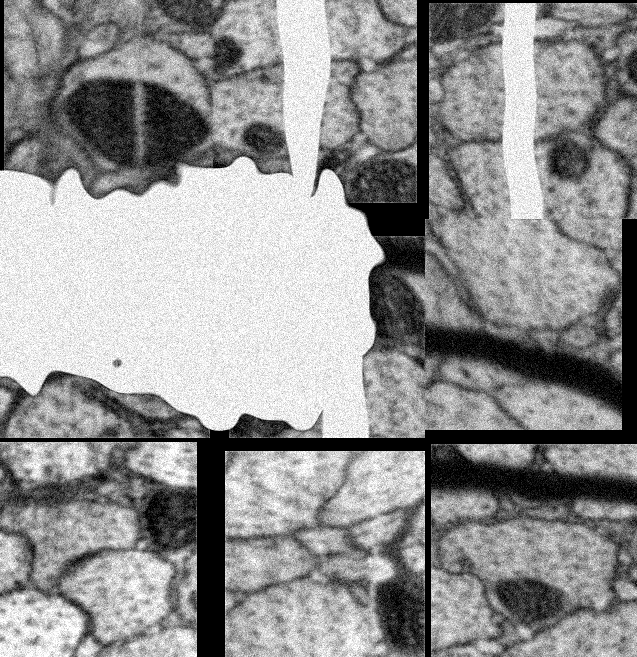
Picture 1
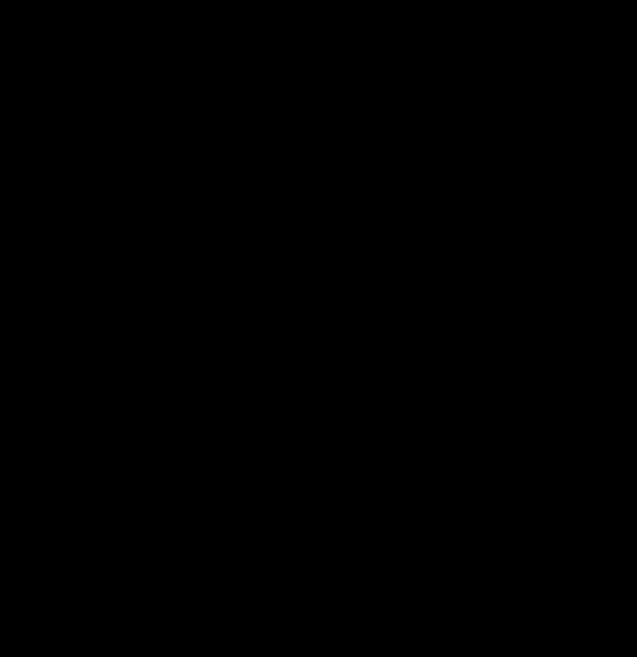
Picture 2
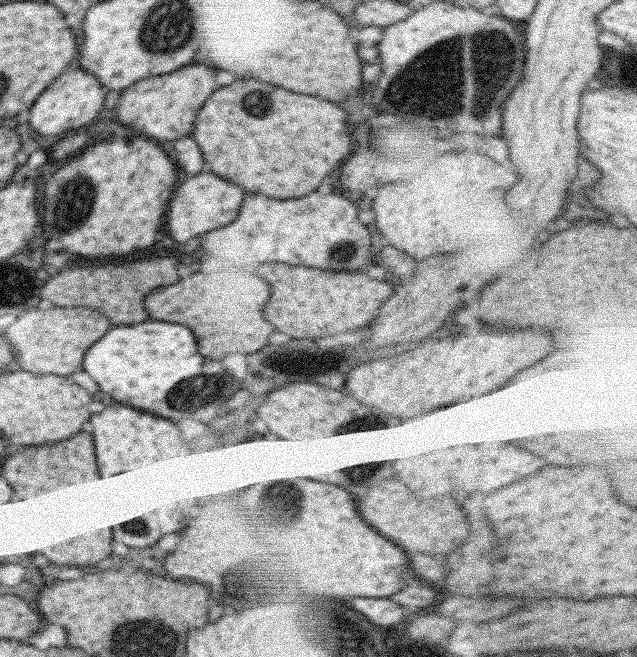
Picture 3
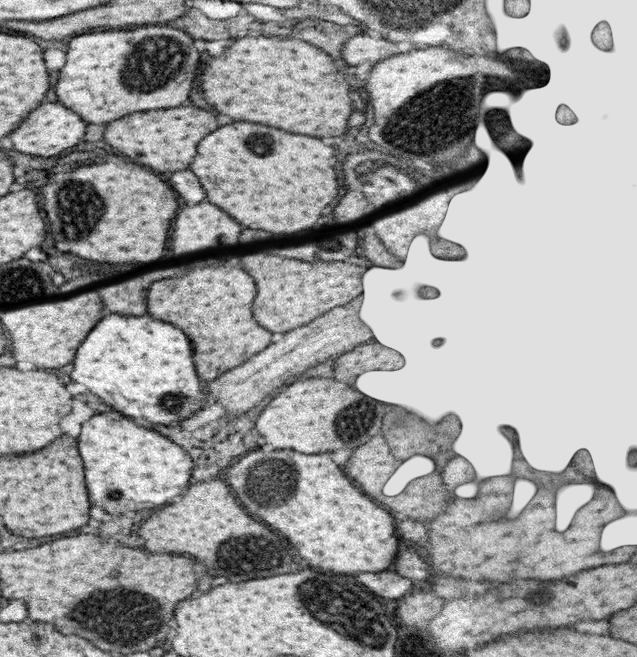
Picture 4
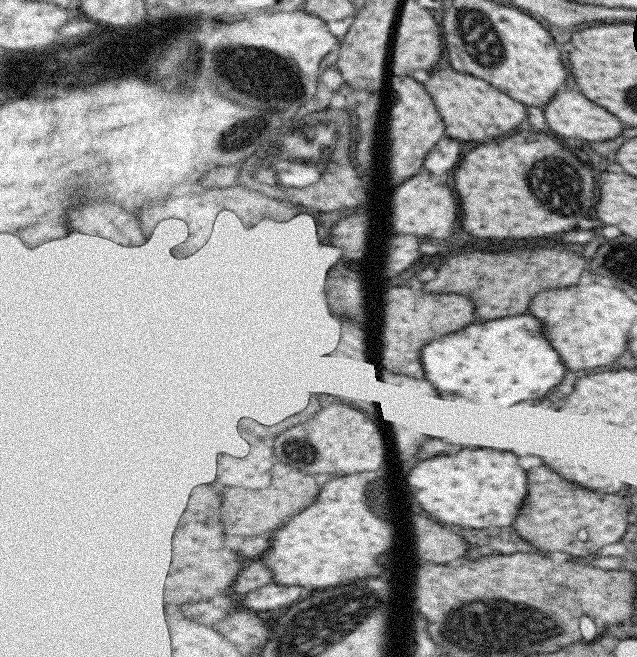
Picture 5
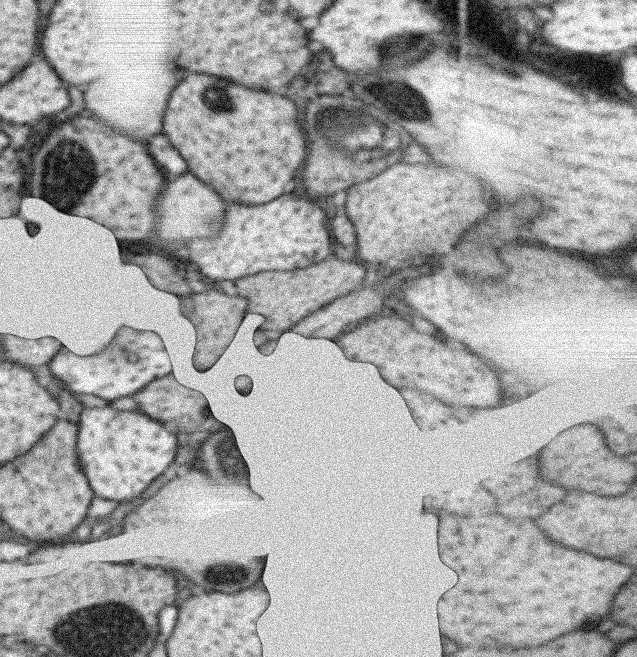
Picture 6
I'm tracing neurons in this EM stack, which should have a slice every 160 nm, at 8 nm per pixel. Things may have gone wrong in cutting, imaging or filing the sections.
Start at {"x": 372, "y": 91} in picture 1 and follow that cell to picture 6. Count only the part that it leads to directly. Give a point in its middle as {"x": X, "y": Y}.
{"x": 208, "y": 321}

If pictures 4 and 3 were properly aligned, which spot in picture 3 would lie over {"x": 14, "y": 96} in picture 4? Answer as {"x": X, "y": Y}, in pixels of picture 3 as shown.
{"x": 26, "y": 67}

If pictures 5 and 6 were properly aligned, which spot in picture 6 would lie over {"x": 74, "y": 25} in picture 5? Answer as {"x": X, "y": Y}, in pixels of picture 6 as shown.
{"x": 563, "y": 26}

